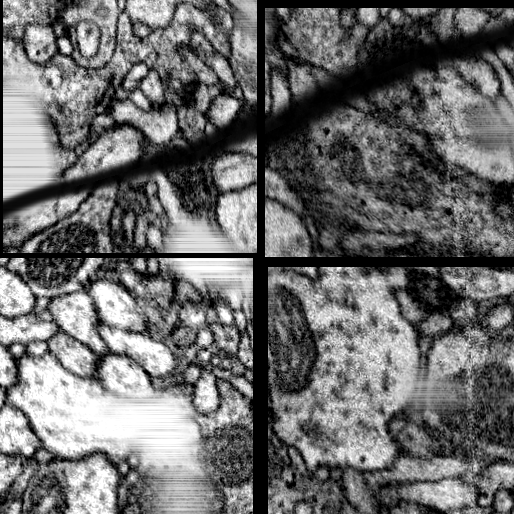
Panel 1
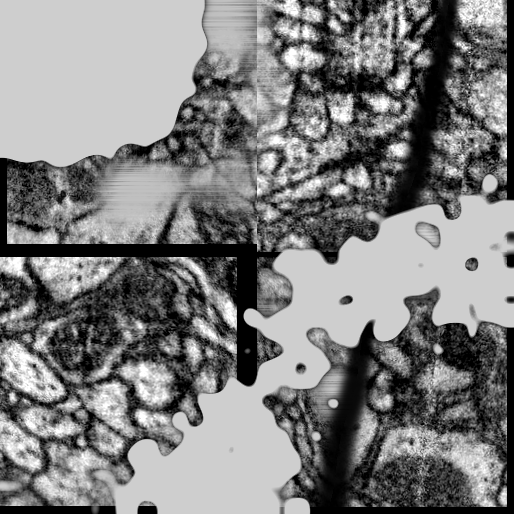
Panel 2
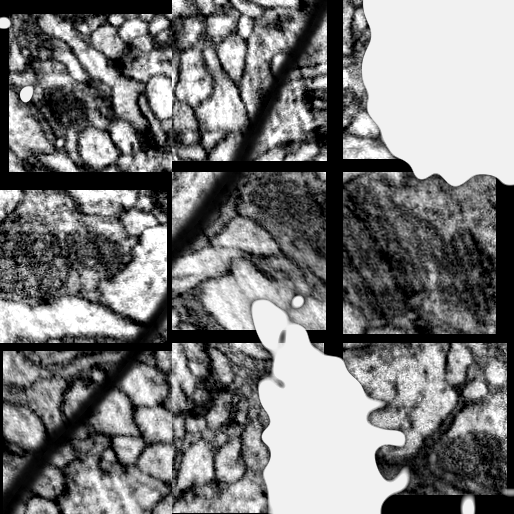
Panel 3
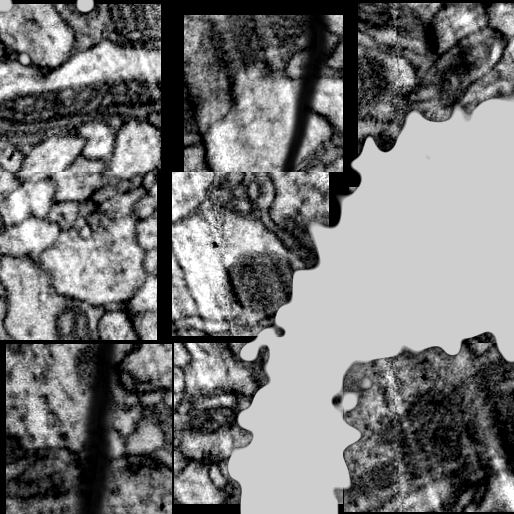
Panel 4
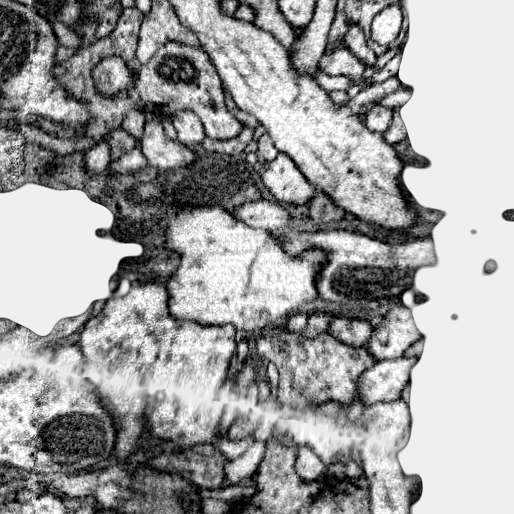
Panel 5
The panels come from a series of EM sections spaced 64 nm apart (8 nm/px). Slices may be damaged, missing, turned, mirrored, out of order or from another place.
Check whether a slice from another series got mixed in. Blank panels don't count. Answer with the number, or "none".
none

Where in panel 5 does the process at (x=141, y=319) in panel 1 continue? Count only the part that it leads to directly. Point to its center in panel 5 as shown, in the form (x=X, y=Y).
(x=403, y=325)

